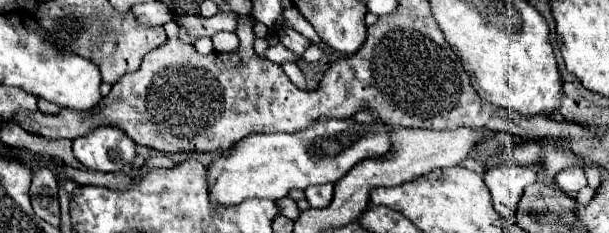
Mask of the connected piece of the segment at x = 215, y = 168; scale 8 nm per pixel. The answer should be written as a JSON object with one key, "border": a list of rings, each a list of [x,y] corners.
{"border":[[[362,107],[350,119],[326,119],[310,123],[298,133],[258,133],[232,147],[230,157],[220,157],[208,167],[210,199],[218,205],[238,205],[248,197],[280,199],[290,189],[306,189],[316,183],[336,183],[358,161],[376,159],[392,149],[392,127],[382,123],[372,109]]]}

